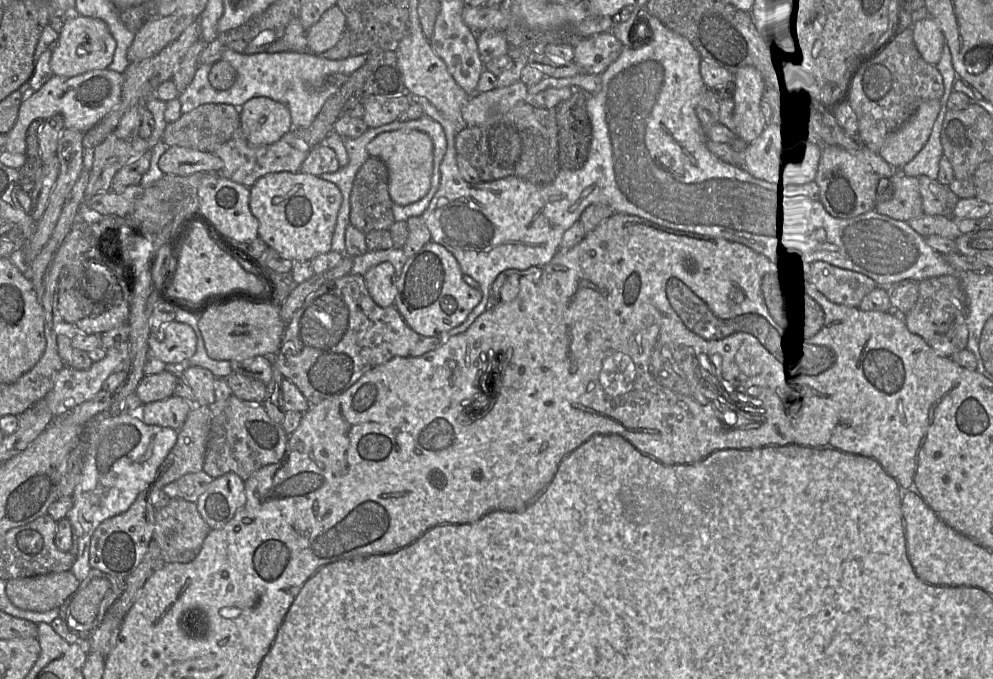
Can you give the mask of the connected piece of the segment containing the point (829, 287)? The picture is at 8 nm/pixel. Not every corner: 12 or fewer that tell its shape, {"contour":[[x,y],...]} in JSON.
{"contour":[[813,263],[811,282],[829,301],[858,307],[877,287],[868,276]]}

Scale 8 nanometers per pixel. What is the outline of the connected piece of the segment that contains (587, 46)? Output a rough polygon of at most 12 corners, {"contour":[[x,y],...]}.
{"contour":[[611,32],[579,39],[574,60],[601,75],[624,45]]}

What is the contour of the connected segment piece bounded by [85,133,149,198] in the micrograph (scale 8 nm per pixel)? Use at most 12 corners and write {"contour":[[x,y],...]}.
{"contour":[[114,133],[94,148],[85,197],[110,190],[114,175],[149,150],[147,139]]}

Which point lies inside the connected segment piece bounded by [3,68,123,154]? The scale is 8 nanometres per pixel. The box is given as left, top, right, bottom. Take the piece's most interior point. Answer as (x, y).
(83, 100)

